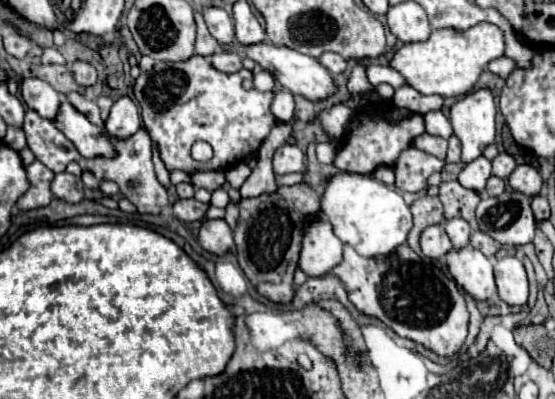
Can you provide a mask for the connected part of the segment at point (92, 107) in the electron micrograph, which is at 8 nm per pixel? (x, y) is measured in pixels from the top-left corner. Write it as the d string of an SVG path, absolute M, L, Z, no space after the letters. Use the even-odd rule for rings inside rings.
M70 92L70 94L66 96L66 100L68 100L78 112L82 112L92 124L104 126L104 120L100 118L100 108L96 106L94 100L86 100L86 98L84 98L82 94L78 94L78 92Z

